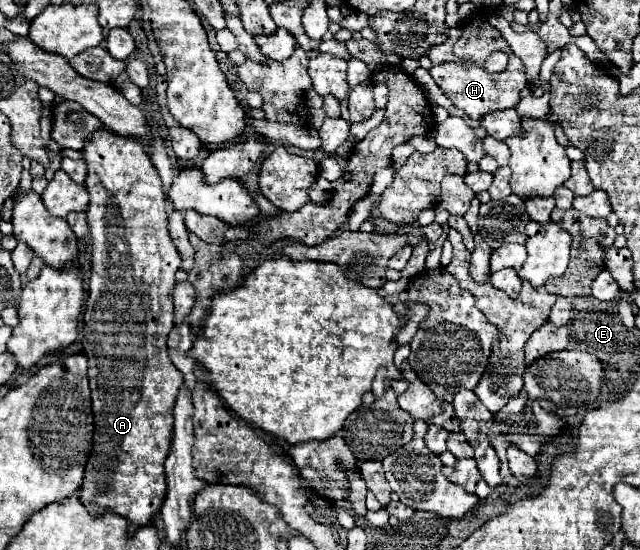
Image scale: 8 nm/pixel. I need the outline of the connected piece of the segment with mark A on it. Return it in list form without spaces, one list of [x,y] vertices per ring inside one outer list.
[[[103,128],[97,130],[97,134],[91,134],[91,138],[85,140],[83,146],[83,160],[87,164],[87,178],[85,178],[85,188],[91,196],[89,208],[87,208],[87,222],[91,228],[91,242],[93,242],[93,252],[91,252],[91,278],[89,278],[89,298],[87,298],[87,308],[83,314],[83,350],[85,356],[89,358],[89,382],[91,382],[91,400],[93,400],[93,414],[95,414],[95,434],[93,434],[93,452],[91,458],[85,466],[85,482],[81,486],[81,502],[87,506],[87,510],[93,516],[99,516],[107,510],[123,516],[129,520],[129,532],[145,526],[151,522],[153,514],[159,510],[163,498],[165,498],[165,472],[163,472],[163,462],[165,454],[169,452],[169,436],[173,430],[173,402],[177,400],[177,390],[183,384],[183,374],[173,366],[169,360],[167,352],[167,336],[173,328],[173,290],[175,290],[175,272],[181,268],[181,256],[177,254],[177,248],[173,246],[173,240],[169,238],[169,220],[167,220],[167,202],[161,190],[161,176],[157,174],[155,166],[151,164],[151,158],[147,154],[147,146],[131,136],[117,136],[115,132]]]

